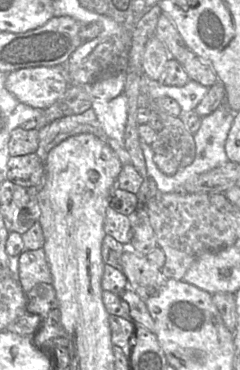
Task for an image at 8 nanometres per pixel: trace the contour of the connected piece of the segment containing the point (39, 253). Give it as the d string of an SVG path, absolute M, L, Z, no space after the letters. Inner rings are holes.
M43 249L23 251L18 256L19 283L28 293L37 283L52 284L50 268Z

